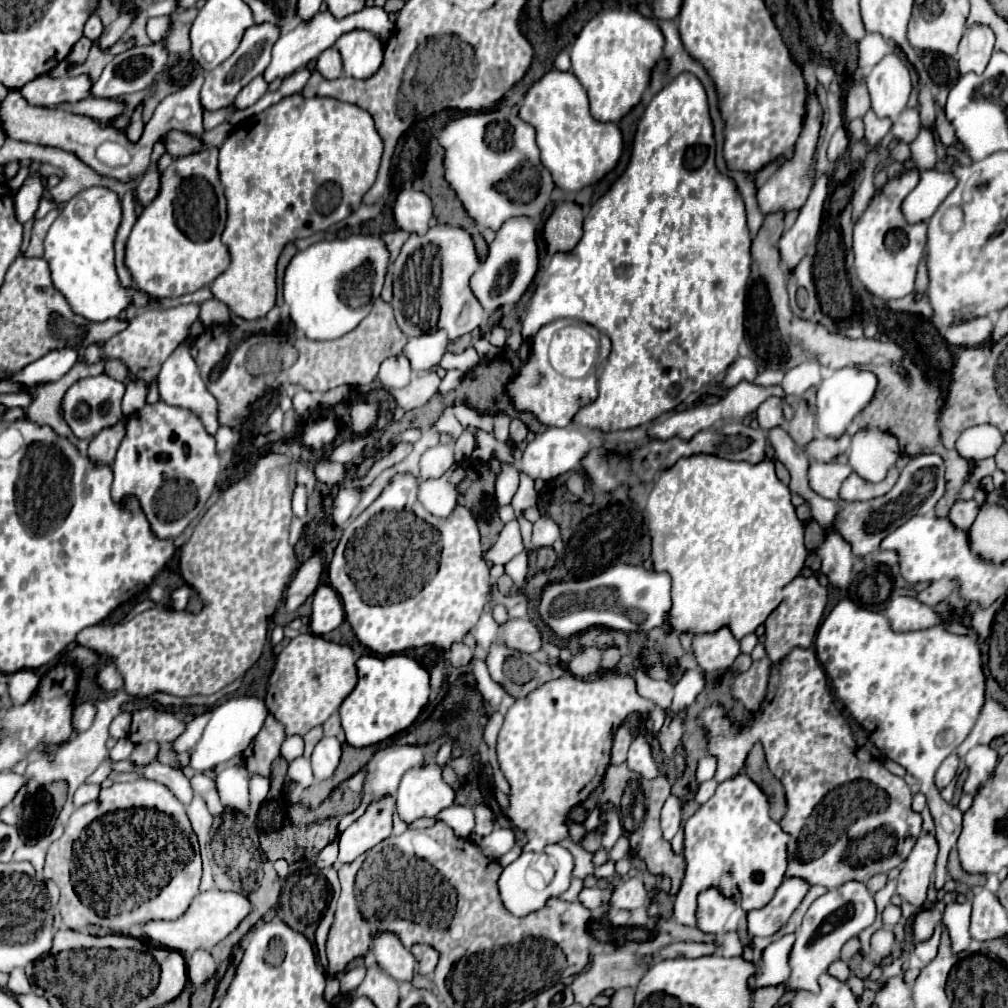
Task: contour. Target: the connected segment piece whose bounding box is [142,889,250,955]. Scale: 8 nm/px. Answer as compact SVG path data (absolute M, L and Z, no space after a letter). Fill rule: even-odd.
M214 889L214 891L198 893L192 899L186 913L174 921L146 921L146 923L142 923L142 933L158 947L166 947L172 951L180 951L182 955L190 955L196 949L206 949L206 951L212 949L228 933L232 933L248 913L250 913L250 901L244 895Z

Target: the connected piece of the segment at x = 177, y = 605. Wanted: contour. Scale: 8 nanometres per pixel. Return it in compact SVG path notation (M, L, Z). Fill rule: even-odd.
M182 585L178 587L172 595L170 595L170 603L176 611L182 611L186 609L186 603L188 603L188 597L190 597L190 587L188 585Z

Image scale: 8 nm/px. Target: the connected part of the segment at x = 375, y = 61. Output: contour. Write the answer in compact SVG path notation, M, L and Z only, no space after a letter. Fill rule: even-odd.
M370 31L346 33L336 47L342 55L342 67L348 77L366 79L378 69L378 65L382 65L380 41Z

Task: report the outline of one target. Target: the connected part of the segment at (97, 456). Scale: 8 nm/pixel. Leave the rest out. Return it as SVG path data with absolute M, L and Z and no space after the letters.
M126 419L118 421L112 427L102 429L88 447L88 457L96 463L96 465L110 465L114 461L114 455L118 451L118 445L122 443L122 437L126 433Z

